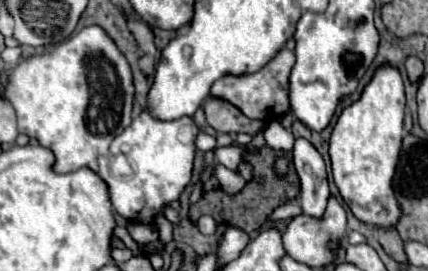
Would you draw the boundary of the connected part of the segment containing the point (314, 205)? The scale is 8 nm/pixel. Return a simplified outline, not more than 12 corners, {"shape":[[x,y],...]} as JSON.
{"shape":[[302,137],[292,159],[302,211],[320,219],[330,197],[324,159]]}

